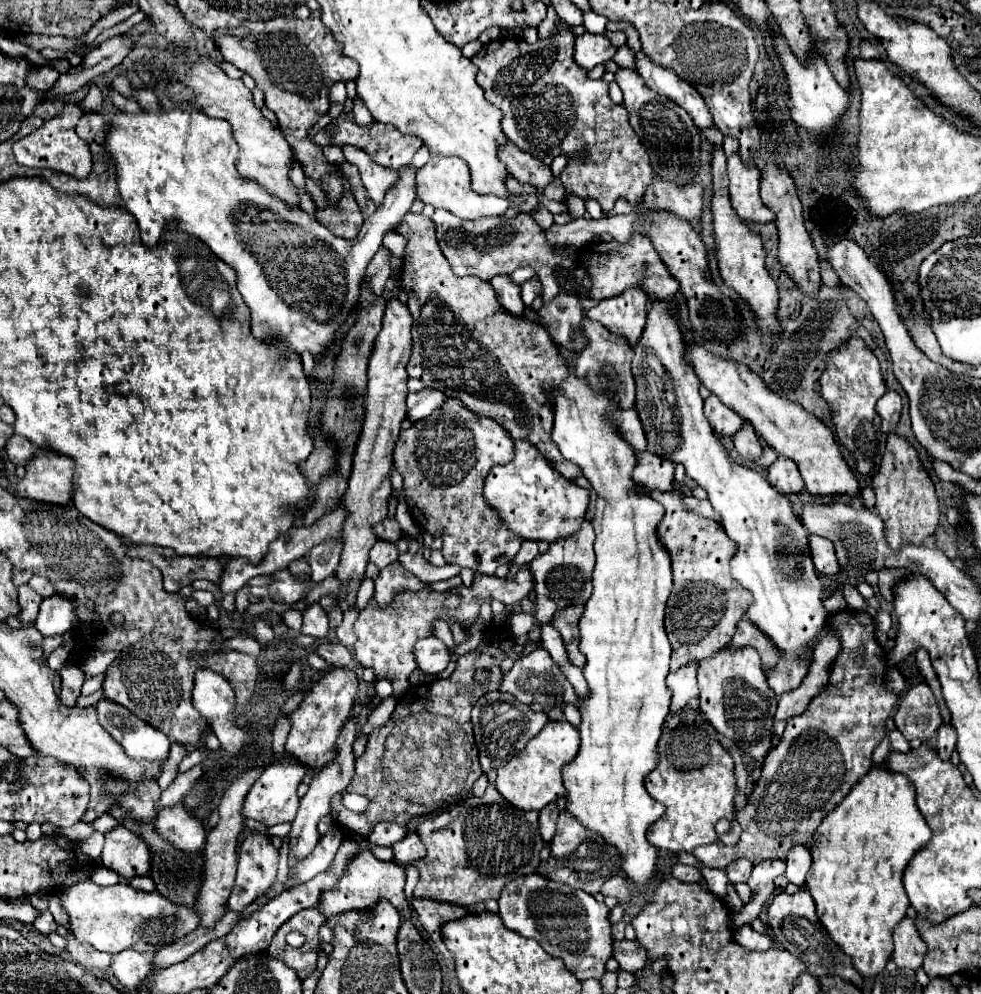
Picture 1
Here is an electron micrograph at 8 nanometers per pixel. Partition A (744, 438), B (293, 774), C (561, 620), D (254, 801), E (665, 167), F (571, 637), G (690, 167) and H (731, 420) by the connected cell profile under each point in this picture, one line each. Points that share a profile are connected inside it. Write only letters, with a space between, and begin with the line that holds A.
A
B D
C F
E G
H

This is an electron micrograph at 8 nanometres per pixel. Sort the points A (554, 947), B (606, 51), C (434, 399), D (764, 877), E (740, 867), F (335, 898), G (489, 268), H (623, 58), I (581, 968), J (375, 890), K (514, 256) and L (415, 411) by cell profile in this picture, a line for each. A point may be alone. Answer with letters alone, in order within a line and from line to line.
A I
B
C L
D
E
F J
G K
H

